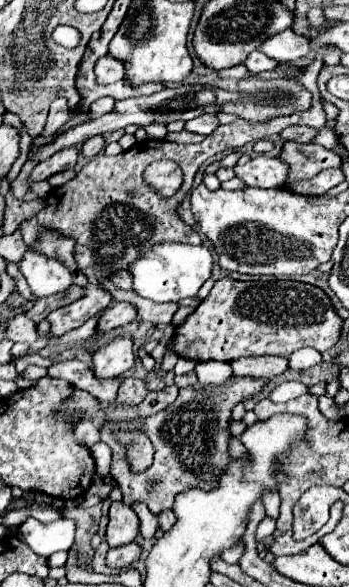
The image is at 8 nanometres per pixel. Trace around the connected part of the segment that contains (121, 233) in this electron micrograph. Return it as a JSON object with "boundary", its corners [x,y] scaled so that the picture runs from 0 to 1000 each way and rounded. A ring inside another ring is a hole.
{"boundary":[[[923,78],[911,85],[905,102],[888,112],[877,112],[877,123],[848,129],[854,140],[865,136],[865,143],[900,157],[900,184],[888,184],[888,191],[837,194],[819,201],[785,201],[785,208],[745,208],[745,211],[676,204],[665,211],[625,215],[573,245],[504,245],[504,242],[481,242],[481,239],[413,239],[338,266],[281,262],[258,276],[246,276],[241,286],[201,310],[189,310],[183,317],[172,317],[166,324],[149,324],[138,330],[138,351],[120,361],[109,361],[92,375],[74,375],[57,382],[63,405],[74,416],[97,416],[103,399],[109,399],[109,392],[103,392],[109,382],[120,388],[166,392],[172,399],[212,405],[218,409],[218,426],[212,426],[218,450],[258,474],[258,487],[246,491],[246,504],[235,504],[229,511],[218,511],[172,528],[155,528],[132,542],[143,549],[149,572],[178,572],[178,569],[235,555],[252,542],[275,538],[292,525],[304,525],[315,518],[315,501],[304,501],[281,487],[281,480],[292,480],[292,474],[315,474],[315,467],[338,463],[344,457],[361,457],[372,446],[384,446],[384,440],[395,440],[395,433],[407,433],[407,426],[418,426],[418,419],[441,419],[441,412],[476,412],[476,405],[487,405],[499,412],[579,416],[573,399],[510,368],[510,351],[527,344],[533,330],[550,324],[556,300],[562,300],[567,286],[596,269],[630,262],[636,256],[670,256],[670,252],[699,249],[705,242],[734,242],[734,239],[774,235],[785,228],[802,228],[819,215],[837,215],[837,211],[888,215],[905,221],[928,215],[934,194],[923,187],[923,167],[911,160],[905,133],[911,133],[911,119],[928,112],[923,92],[940,82],[946,78]],[[464,269],[504,273],[527,293],[527,317],[493,337],[464,337],[458,330],[447,330],[413,310],[413,300],[407,300],[413,286],[424,279],[436,279],[441,273],[464,273]],[[372,324],[395,324],[395,330],[372,337],[367,334]]]}

